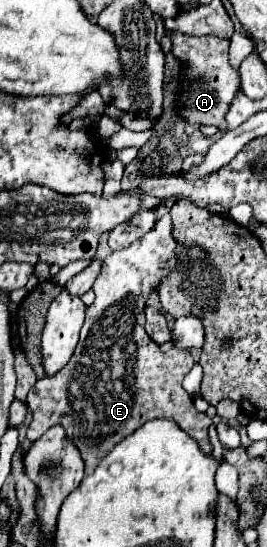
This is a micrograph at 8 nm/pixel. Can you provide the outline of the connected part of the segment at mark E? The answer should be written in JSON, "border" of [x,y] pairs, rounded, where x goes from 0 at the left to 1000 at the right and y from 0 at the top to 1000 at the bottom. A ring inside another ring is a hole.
{"border":[[[622,389],[532,437],[390,473],[382,495],[345,525],[360,547],[322,561],[322,587],[270,656],[210,686],[142,693],[135,707],[105,718],[97,733],[120,751],[120,773],[105,781],[112,806],[165,795],[172,781],[232,777],[300,821],[322,868],[337,868],[434,810],[547,770],[599,762],[644,766],[712,792],[764,824],[794,824],[779,806],[794,766],[742,755],[734,744],[719,748],[727,729],[682,707],[689,686],[727,667],[719,645],[659,634],[637,638],[637,645],[607,645],[592,627],[539,605],[539,580],[524,580],[562,536],[592,528],[622,503],[652,492],[697,495],[712,484],[764,477],[779,473],[757,452],[674,448],[644,433],[637,389]]]}

